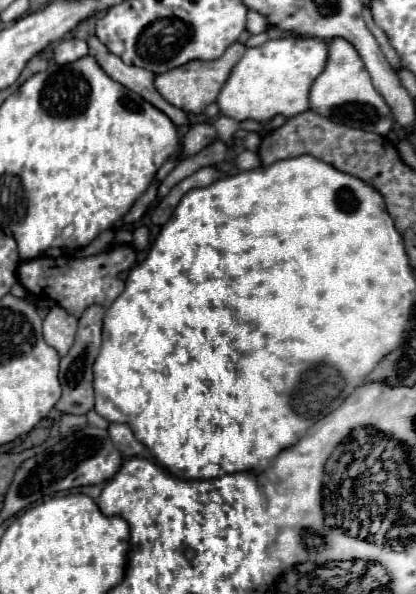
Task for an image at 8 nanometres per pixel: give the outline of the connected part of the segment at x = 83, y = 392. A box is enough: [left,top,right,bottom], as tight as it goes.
[55,305,105,415]

